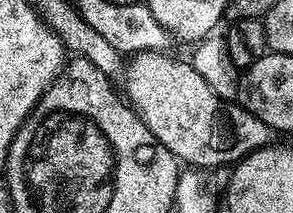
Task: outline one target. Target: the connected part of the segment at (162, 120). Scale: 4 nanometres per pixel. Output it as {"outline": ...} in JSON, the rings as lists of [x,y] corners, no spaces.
{"outline":[[[165,56],[134,57],[128,63],[127,90],[133,93],[131,104],[143,124],[151,128],[155,140],[166,146],[178,163],[196,168],[228,167],[274,141],[271,127],[236,101],[215,96],[207,80],[188,61],[168,62]]]}

